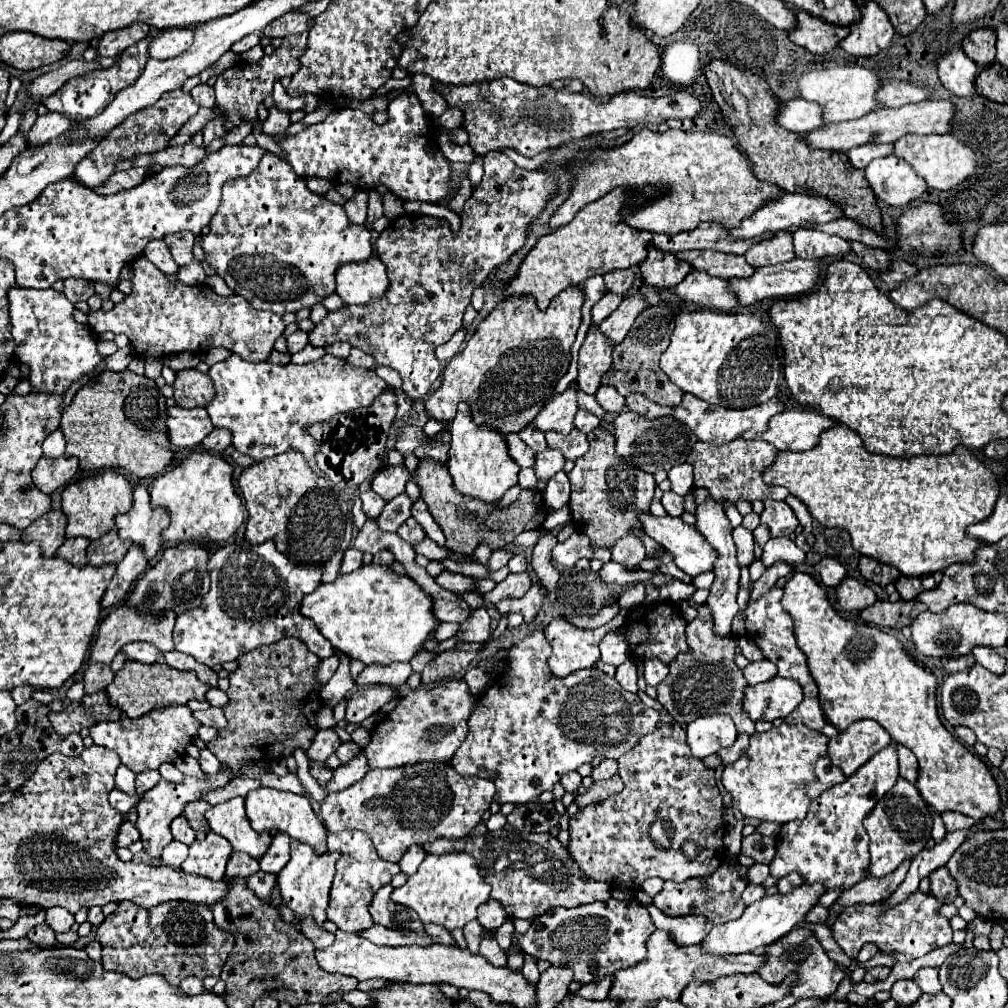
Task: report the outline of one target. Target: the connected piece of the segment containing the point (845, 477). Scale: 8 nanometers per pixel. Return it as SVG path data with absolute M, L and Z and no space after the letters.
M845 425L823 431L817 447L801 453L781 451L775 465L765 471L765 483L787 487L801 499L811 515L825 527L847 529L855 551L873 557L885 565L897 567L905 577L923 577L945 571L953 563L973 563L975 551L983 545L967 535L971 523L991 517L999 497L999 481L967 447L955 447L951 455L887 457L873 455L863 447L859 433Z

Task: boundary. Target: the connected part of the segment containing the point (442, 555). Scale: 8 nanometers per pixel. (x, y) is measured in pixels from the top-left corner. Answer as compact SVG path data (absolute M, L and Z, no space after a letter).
M425 537L425 539L419 541L419 543L415 543L413 549L415 549L415 553L425 555L427 559L435 559L435 561L447 559L447 547L439 547L439 545L433 543L429 537Z

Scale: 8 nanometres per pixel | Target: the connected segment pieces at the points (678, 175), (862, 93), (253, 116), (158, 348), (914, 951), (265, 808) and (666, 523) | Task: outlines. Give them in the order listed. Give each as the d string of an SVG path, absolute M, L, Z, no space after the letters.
M641 129L633 139L615 149L595 149L595 153L583 151L579 161L573 165L575 183L569 199L557 209L549 225L555 229L573 221L579 209L587 203L601 199L615 187L625 189L643 189L645 185L665 187L667 193L661 199L655 199L637 211L625 211L627 223L649 233L677 235L691 231L701 223L723 223L729 229L739 227L741 219L753 215L757 207L777 199L783 191L773 185L759 181L749 165L745 153L739 151L739 145L719 133L685 133L679 129L669 129L665 133L655 133Z
M845 65L845 67L829 67L821 71L811 71L799 79L799 93L807 101L815 101L825 109L825 123L851 121L875 111L879 103L875 103L875 91L881 87L881 79L867 67L861 65Z
M301 33L301 35L291 35L291 43L283 43L279 49L275 49L271 55L265 55L259 63L239 63L239 65L233 65L229 67L227 71L223 71L219 77L217 77L217 83L215 83L215 93L217 93L217 105L225 111L227 119L235 125L239 125L241 121L253 121L255 123L255 129L253 129L253 135L257 137L257 145L263 147L265 151L271 151L275 147L279 147L275 141L271 141L269 135L265 135L261 131L261 123L257 121L257 105L273 91L273 83L277 79L283 79L287 75L295 75L299 71L299 57L305 53L307 49L307 33Z
M147 257L133 265L133 291L109 313L93 311L87 325L95 333L111 331L129 337L131 347L141 359L161 359L171 353L191 351L205 355L209 347L225 347L241 359L257 363L267 361L275 339L285 331L285 323L273 311L257 311L239 295L221 297L209 285L185 285L167 279Z
M919 889L911 893L903 903L889 909L881 909L881 903L853 905L847 911L841 911L839 919L835 919L835 923L831 925L833 939L851 959L857 957L865 943L871 943L881 953L893 955L893 959L899 963L913 961L937 947L951 943L953 929L949 925L949 919L939 915L939 907L939 899L935 899L931 893L921 893Z
M259 787L255 791L247 793L247 819L251 823L251 827L255 831L269 831L269 829L277 829L287 833L291 839L297 839L301 843L311 845L319 855L323 851L327 851L327 829L325 825L319 821L319 817L313 813L311 803L307 797L303 795L295 795L289 791L277 791L277 789L269 789L269 787Z
M643 513L639 515L639 523L649 537L653 537L665 551L673 553L677 567L687 575L695 577L713 571L713 561L717 559L715 549L695 527L683 523L683 519Z

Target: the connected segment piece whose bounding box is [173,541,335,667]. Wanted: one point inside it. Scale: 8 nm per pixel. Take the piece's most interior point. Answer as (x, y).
(255, 592)

